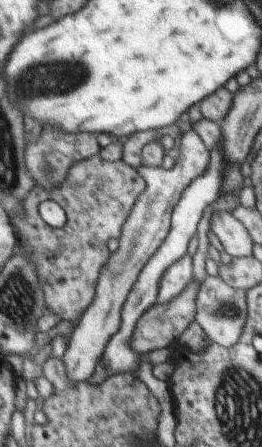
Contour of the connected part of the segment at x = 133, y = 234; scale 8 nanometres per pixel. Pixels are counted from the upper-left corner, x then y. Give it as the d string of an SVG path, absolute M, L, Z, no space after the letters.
M193 129L184 132L179 141L179 154L171 168L164 170L159 167L136 168L144 180L144 189L136 196L133 208L128 212L120 235L116 238L117 248L109 255L108 262L104 264L96 280L95 294L92 303L81 314L73 327L65 353L61 360L65 366L66 377L73 384L85 381L95 368L95 362L104 352L107 341L117 332L120 325L120 310L126 296L133 286L142 264L147 262L158 244L165 238L170 227L170 214L172 208L180 197L181 191L200 175L209 162L209 151L203 141Z

